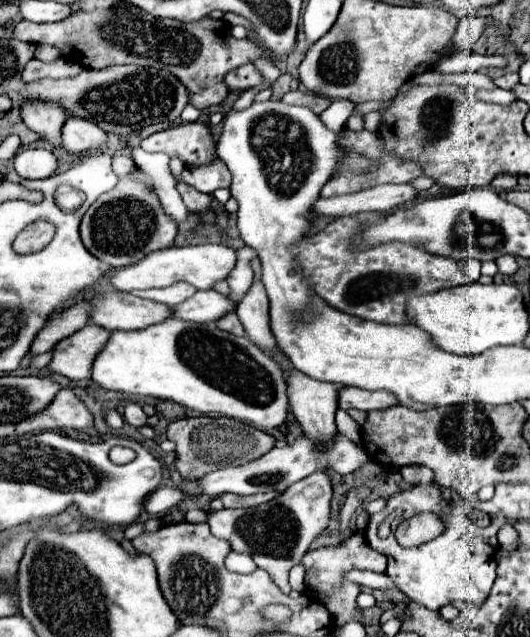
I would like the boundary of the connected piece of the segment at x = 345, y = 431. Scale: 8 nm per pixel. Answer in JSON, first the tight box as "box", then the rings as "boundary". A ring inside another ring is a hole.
{"box":[337,410,361,442],"boundary":[[[337,410],[337,428],[351,442],[361,442],[361,426],[357,426],[357,422],[343,410]]]}

